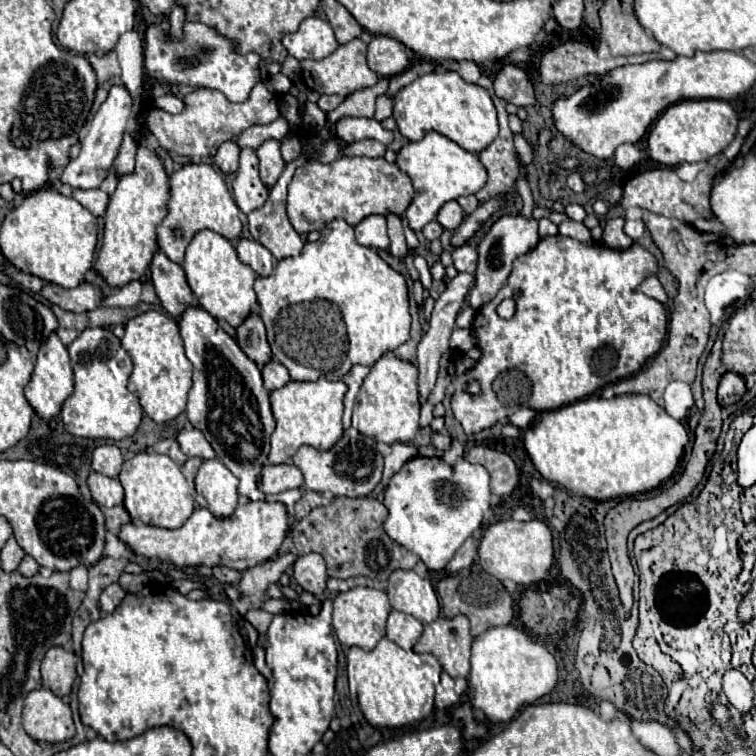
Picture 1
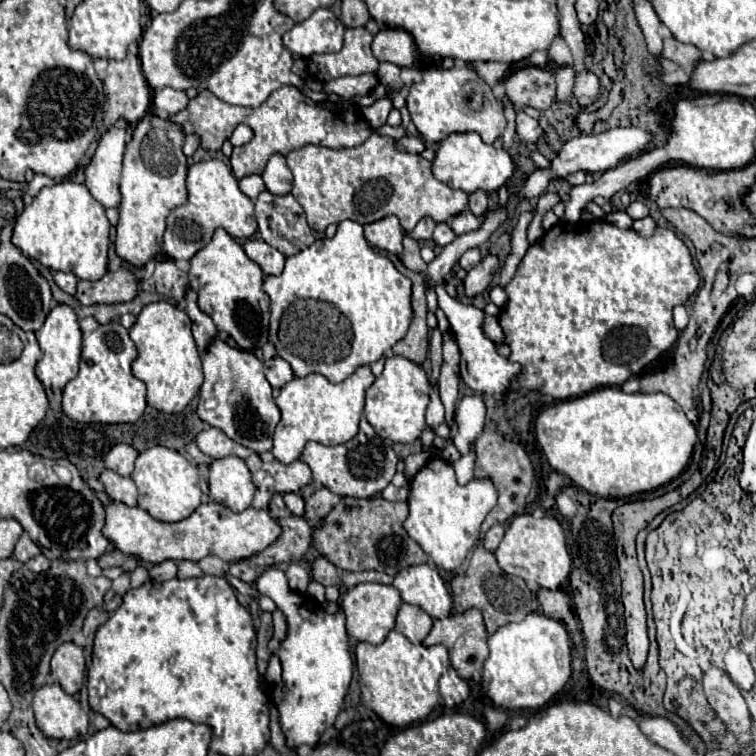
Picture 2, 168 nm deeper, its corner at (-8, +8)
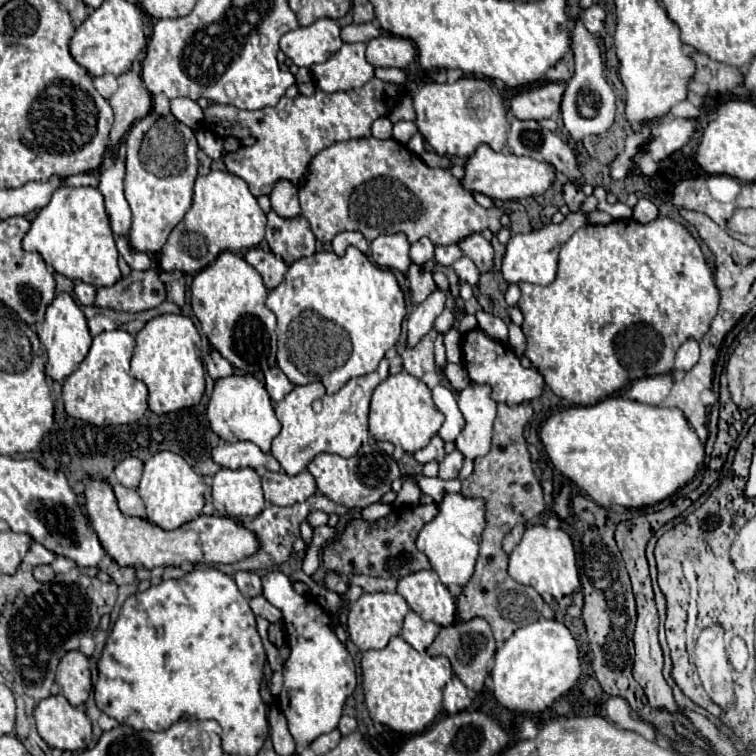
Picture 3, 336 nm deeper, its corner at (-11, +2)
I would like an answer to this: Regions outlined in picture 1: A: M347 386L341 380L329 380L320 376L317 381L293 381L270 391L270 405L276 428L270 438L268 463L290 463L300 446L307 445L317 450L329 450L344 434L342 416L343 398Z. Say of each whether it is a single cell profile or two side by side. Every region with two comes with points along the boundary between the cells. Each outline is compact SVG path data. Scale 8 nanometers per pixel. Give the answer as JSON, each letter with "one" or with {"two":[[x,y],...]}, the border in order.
{"A":"one"}

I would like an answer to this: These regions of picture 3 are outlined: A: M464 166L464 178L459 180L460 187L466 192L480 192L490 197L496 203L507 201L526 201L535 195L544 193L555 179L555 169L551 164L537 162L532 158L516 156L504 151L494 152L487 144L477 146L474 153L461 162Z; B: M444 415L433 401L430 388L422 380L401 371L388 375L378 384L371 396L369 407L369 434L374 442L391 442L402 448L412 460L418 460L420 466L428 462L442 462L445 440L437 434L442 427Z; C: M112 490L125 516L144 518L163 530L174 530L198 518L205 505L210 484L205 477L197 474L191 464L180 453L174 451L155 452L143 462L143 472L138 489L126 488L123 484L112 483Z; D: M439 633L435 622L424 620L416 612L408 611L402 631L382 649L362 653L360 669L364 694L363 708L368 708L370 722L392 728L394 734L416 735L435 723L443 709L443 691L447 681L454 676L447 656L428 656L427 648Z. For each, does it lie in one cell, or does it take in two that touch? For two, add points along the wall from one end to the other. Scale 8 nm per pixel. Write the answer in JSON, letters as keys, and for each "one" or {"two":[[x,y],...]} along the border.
{"A":"one","B":{"two":[[436,434],[424,447],[418,449],[410,456]]},"C":{"two":[[137,489],[136,491],[144,504],[147,518]]},"D":{"two":[[399,636],[418,651],[425,653]]}}

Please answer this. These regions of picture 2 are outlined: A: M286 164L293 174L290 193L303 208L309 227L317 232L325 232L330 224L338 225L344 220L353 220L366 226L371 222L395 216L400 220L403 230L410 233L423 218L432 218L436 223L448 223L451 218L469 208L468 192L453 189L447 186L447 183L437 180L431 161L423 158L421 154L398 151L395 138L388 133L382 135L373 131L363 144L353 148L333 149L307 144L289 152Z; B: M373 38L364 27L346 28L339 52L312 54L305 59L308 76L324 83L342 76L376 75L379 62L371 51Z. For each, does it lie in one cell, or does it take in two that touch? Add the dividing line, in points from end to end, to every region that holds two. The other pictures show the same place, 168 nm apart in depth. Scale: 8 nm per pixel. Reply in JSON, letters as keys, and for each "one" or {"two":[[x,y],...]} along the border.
{"A":"one","B":"one"}

